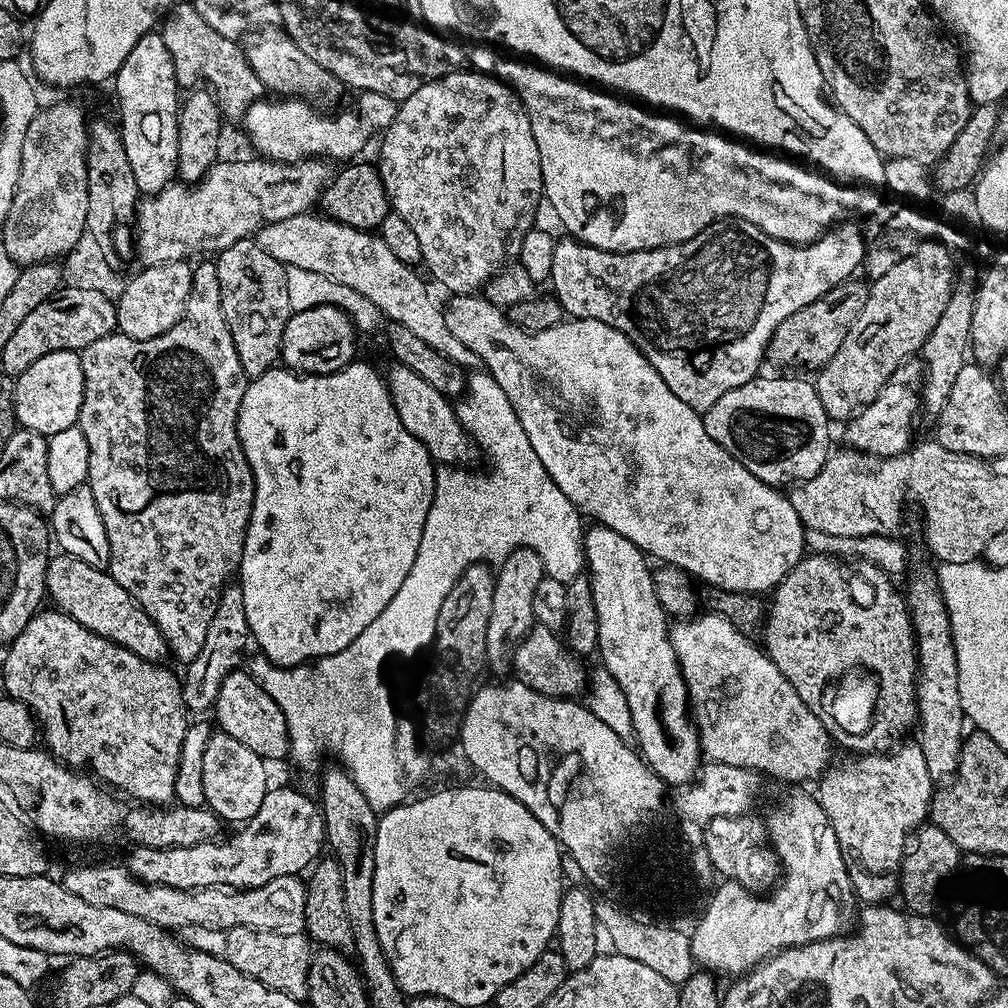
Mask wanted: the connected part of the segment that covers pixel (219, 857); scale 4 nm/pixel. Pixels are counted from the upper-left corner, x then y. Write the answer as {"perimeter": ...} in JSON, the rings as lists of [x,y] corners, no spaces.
{"perimeter":[[[276,786],[269,787],[262,798],[262,804],[258,808],[258,812],[253,817],[247,820],[247,823],[243,825],[232,837],[222,841],[220,844],[217,842],[209,842],[204,844],[198,844],[194,846],[174,846],[173,848],[145,848],[141,846],[133,847],[132,853],[128,856],[128,862],[126,862],[126,869],[140,880],[144,884],[161,884],[162,886],[170,886],[171,888],[177,888],[178,890],[186,890],[187,892],[193,892],[195,888],[218,888],[222,887],[226,890],[242,889],[254,889],[258,886],[266,886],[266,882],[270,882],[274,878],[286,878],[287,876],[300,876],[305,870],[311,869],[315,865],[318,857],[321,855],[320,847],[323,849],[326,844],[326,837],[324,834],[324,814],[320,811],[319,803],[312,801],[302,792],[299,792],[296,788],[276,788]]]}

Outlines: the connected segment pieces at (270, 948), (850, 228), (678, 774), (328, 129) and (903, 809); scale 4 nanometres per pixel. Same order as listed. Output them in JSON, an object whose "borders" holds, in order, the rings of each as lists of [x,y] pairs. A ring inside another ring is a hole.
{"borders":[[[[238,926],[227,929],[224,937],[226,938],[226,950],[223,957],[230,962],[230,966],[234,966],[234,970],[242,970],[242,974],[295,1000],[304,1000],[307,997],[308,971],[314,948],[304,932],[278,934]]],[[[735,218],[725,219],[720,226],[724,228],[702,230],[686,242],[671,244],[665,248],[655,248],[654,250],[607,252],[568,238],[565,239],[565,244],[563,241],[562,246],[557,246],[554,250],[554,266],[552,267],[550,287],[552,287],[553,294],[556,295],[555,303],[563,308],[571,319],[594,318],[598,322],[606,322],[606,326],[614,326],[614,330],[626,334],[626,338],[630,338],[630,342],[634,342],[634,346],[638,346],[640,353],[648,359],[650,366],[654,366],[654,370],[658,370],[658,374],[662,374],[662,382],[666,382],[666,386],[670,386],[670,390],[674,390],[674,394],[678,394],[678,398],[682,398],[682,402],[686,402],[686,406],[690,406],[695,412],[703,414],[707,412],[710,406],[714,406],[714,402],[718,402],[718,398],[722,398],[722,394],[750,382],[761,371],[760,359],[761,362],[765,359],[765,352],[771,336],[778,329],[778,326],[790,317],[790,314],[794,314],[795,311],[801,310],[804,306],[809,306],[810,303],[826,294],[827,291],[832,291],[839,284],[851,281],[855,277],[852,275],[855,274],[856,268],[858,272],[858,269],[864,263],[866,241],[864,242],[864,236],[860,233],[859,226],[848,223],[852,222],[837,223],[829,228],[823,236],[818,237],[817,240],[812,240],[809,244],[787,244],[785,240],[775,240],[773,236],[766,235],[758,226]]],[[[652,570],[644,572],[644,584],[591,584],[598,624],[597,653],[603,669],[618,682],[626,696],[634,722],[634,738],[644,762],[665,785],[682,788],[699,773],[700,737],[690,713],[688,688],[674,654],[668,615],[654,594],[652,573]]],[[[360,92],[360,101],[356,104],[356,112],[340,112],[337,116],[323,116],[319,107],[313,106],[309,101],[299,98],[263,98],[250,105],[249,110],[242,117],[242,124],[252,139],[252,144],[257,148],[261,157],[272,161],[298,161],[308,157],[327,158],[329,161],[340,160],[348,162],[368,144],[372,135],[383,133],[389,128],[392,119],[396,116],[397,101],[386,98],[377,92]]],[[[919,743],[903,744],[886,752],[853,755],[845,764],[829,767],[818,781],[818,799],[822,810],[826,810],[826,818],[830,818],[830,826],[834,826],[855,899],[864,900],[860,902],[868,906],[883,905],[897,895],[900,861],[909,847],[910,837],[929,819],[932,807],[934,782],[930,770],[926,770],[926,758],[922,758]]]]}

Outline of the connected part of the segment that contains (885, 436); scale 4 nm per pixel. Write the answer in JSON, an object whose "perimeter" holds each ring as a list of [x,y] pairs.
{"perimeter":[[[909,362],[902,365],[878,390],[878,394],[865,408],[861,408],[851,420],[843,425],[844,444],[849,448],[855,448],[861,454],[867,454],[877,458],[885,456],[901,456],[909,450],[912,440],[912,419],[916,411],[921,411],[920,390],[922,387],[922,372],[915,363]]]}

